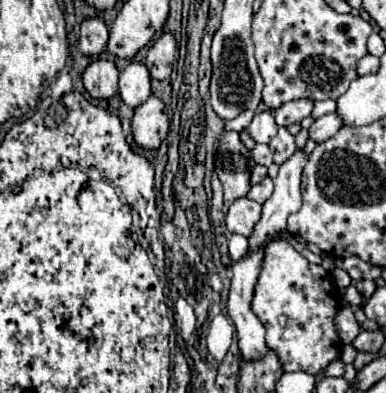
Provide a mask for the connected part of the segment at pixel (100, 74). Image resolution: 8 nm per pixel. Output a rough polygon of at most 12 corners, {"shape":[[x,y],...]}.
{"shape":[[96,58],[84,70],[92,98],[110,98],[118,90],[118,68]]}

